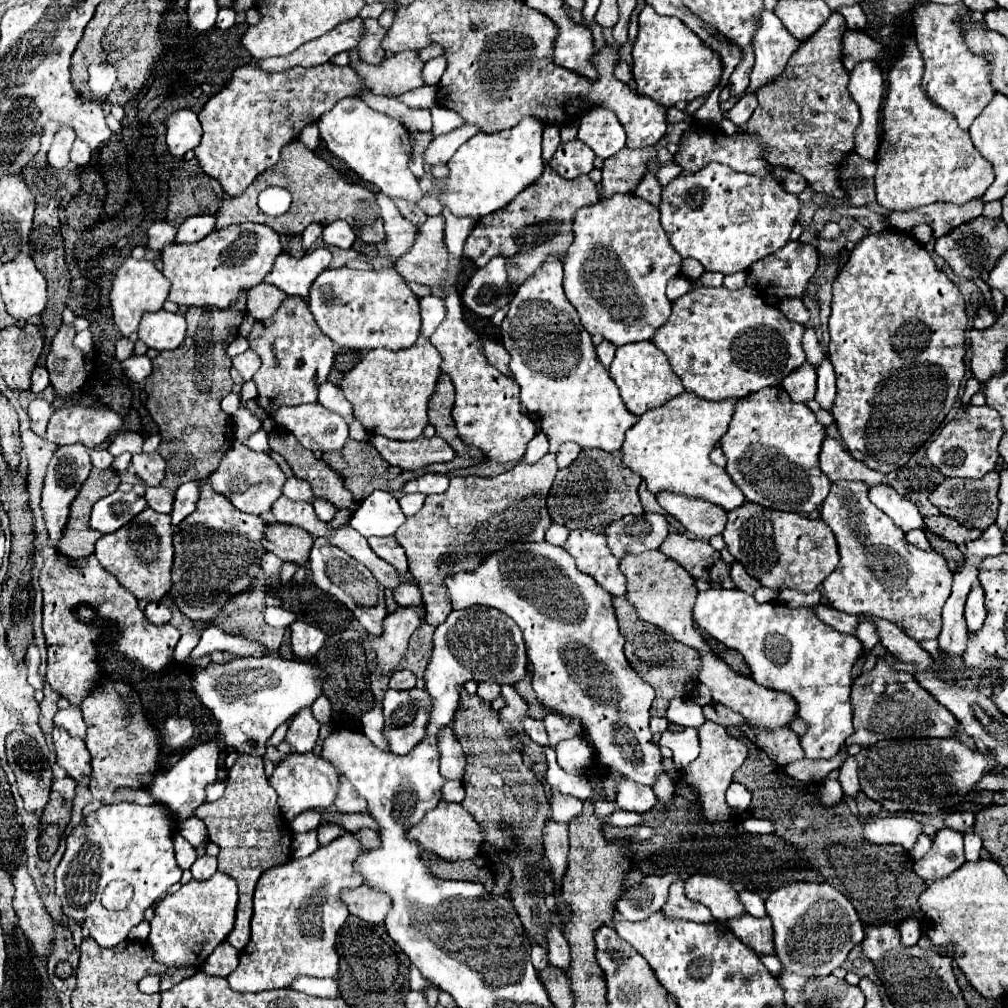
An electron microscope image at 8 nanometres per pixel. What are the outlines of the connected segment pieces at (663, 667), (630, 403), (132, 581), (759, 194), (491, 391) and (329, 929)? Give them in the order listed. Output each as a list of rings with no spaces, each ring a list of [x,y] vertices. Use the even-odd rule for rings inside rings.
[[[614,596],[612,602],[614,602],[616,618],[620,624],[620,632],[626,638],[624,654],[626,654],[628,662],[632,664],[632,668],[640,674],[640,678],[646,680],[656,690],[656,702],[650,708],[650,714],[666,716],[666,704],[674,696],[690,696],[692,690],[696,688],[696,684],[698,684],[698,678],[696,678],[698,676],[698,654],[694,648],[672,640],[668,634],[664,634],[656,626],[650,626],[648,622],[642,622],[640,618],[636,618],[634,606],[630,606],[630,602],[626,602],[626,598]]]
[[[648,340],[620,346],[616,350],[616,358],[614,358],[614,362],[610,364],[608,370],[610,370],[610,376],[620,390],[620,396],[622,396],[626,408],[636,416],[642,416],[646,410],[664,404],[666,400],[670,400],[672,396],[676,396],[684,390],[682,382],[672,374],[666,354],[662,354]]]
[[[146,508],[138,514],[132,522],[122,526],[112,534],[104,534],[96,542],[96,558],[104,566],[106,572],[114,574],[118,582],[128,588],[138,600],[156,602],[172,588],[172,560],[174,560],[174,546],[172,546],[172,526],[168,514],[158,514]]]
[[[712,162],[698,172],[680,174],[674,182],[670,182],[662,190],[662,202],[658,208],[662,214],[662,228],[666,230],[670,244],[682,258],[698,260],[708,272],[734,274],[748,270],[756,260],[774,254],[790,240],[800,202],[798,196],[786,192],[776,178],[756,178]]]
[[[454,286],[448,288],[444,304],[446,318],[430,336],[430,342],[442,356],[442,372],[450,374],[456,388],[456,402],[452,410],[456,430],[464,442],[480,448],[490,460],[500,464],[520,462],[524,460],[528,442],[536,434],[534,422],[522,412],[522,404],[518,398],[520,386],[486,362],[476,334],[470,326],[466,326],[462,318],[462,300]]]
[[[346,832],[334,842],[320,846],[308,858],[292,858],[290,862],[266,870],[260,876],[254,892],[254,916],[252,916],[252,940],[240,952],[238,968],[226,976],[232,990],[238,992],[262,992],[272,988],[286,988],[298,976],[318,976],[332,978],[338,974],[338,954],[336,954],[336,936],[342,924],[348,918],[348,908],[342,902],[340,894],[346,888],[358,888],[364,884],[364,878],[354,870],[354,860],[366,848],[360,840]]]

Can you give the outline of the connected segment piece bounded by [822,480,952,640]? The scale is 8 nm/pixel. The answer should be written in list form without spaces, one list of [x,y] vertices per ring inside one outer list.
[[[842,480],[832,484],[832,490],[822,504],[822,520],[832,528],[840,550],[840,564],[822,584],[830,606],[854,616],[866,614],[890,620],[918,640],[938,638],[942,626],[942,606],[946,604],[952,588],[952,572],[946,560],[934,550],[918,550],[912,546],[902,530],[898,530],[898,526],[894,526],[890,518],[886,518],[886,514],[868,500],[868,488],[860,482]]]

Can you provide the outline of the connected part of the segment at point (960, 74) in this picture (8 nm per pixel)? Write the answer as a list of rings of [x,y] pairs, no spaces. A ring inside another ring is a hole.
[[[962,2],[954,6],[946,4],[920,4],[912,8],[914,16],[914,32],[916,32],[916,42],[924,58],[924,80],[922,86],[928,92],[928,96],[942,106],[944,110],[950,110],[960,128],[968,130],[970,124],[980,116],[980,112],[988,106],[988,102],[994,96],[994,90],[990,90],[990,64],[984,62],[984,58],[970,54],[970,50],[964,44],[962,38],[962,24],[960,18],[972,18],[974,22],[982,22],[982,12],[972,12],[968,10]]]

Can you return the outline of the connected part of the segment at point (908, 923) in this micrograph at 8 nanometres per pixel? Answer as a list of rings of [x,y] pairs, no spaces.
[[[906,918],[902,924],[900,924],[900,934],[902,934],[902,944],[906,946],[914,946],[920,938],[920,926],[918,926],[918,920],[916,918]]]

